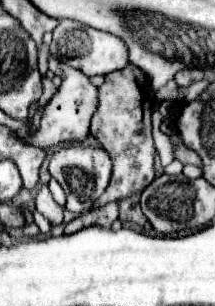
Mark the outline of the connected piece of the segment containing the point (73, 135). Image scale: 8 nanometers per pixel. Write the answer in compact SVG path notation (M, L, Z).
M48 57L48 69L55 75L62 77L62 85L58 89L58 93L52 97L52 101L44 107L42 119L40 119L40 127L26 135L24 141L38 145L38 147L52 147L52 145L60 145L66 141L84 141L88 137L88 127L90 127L90 117L96 109L96 87L88 81L86 75L82 75L78 69L72 69L68 65L64 65L66 71L62 75L62 61L58 61L56 57Z

